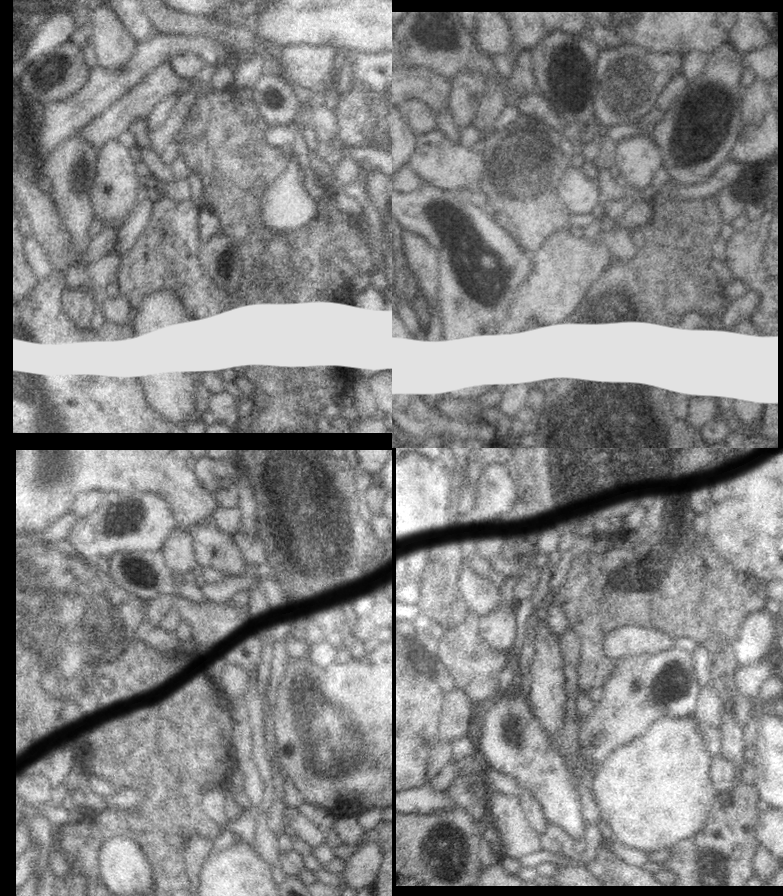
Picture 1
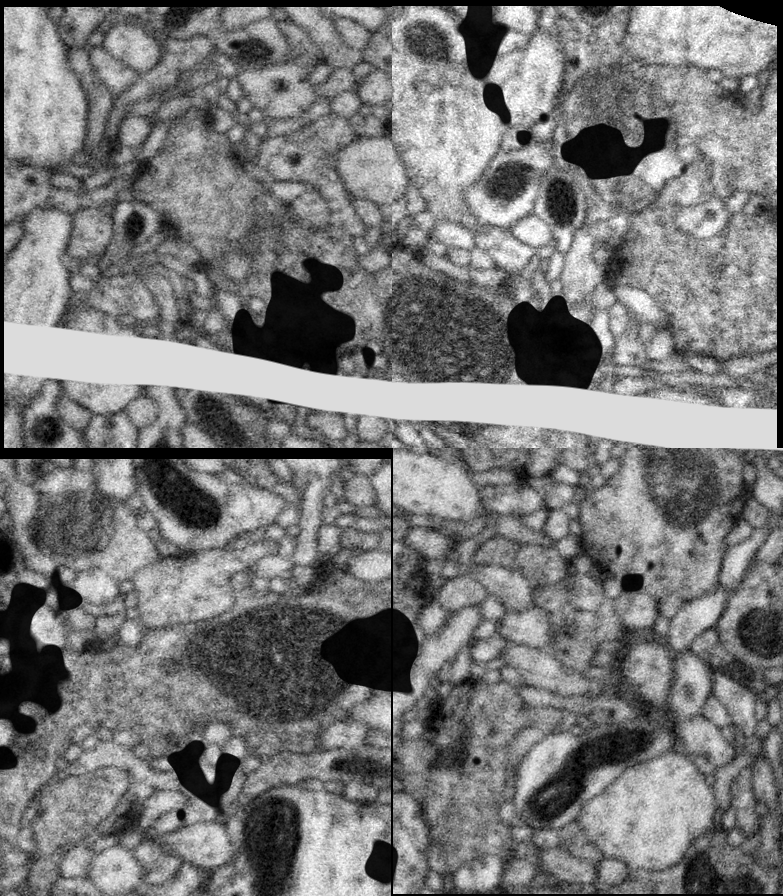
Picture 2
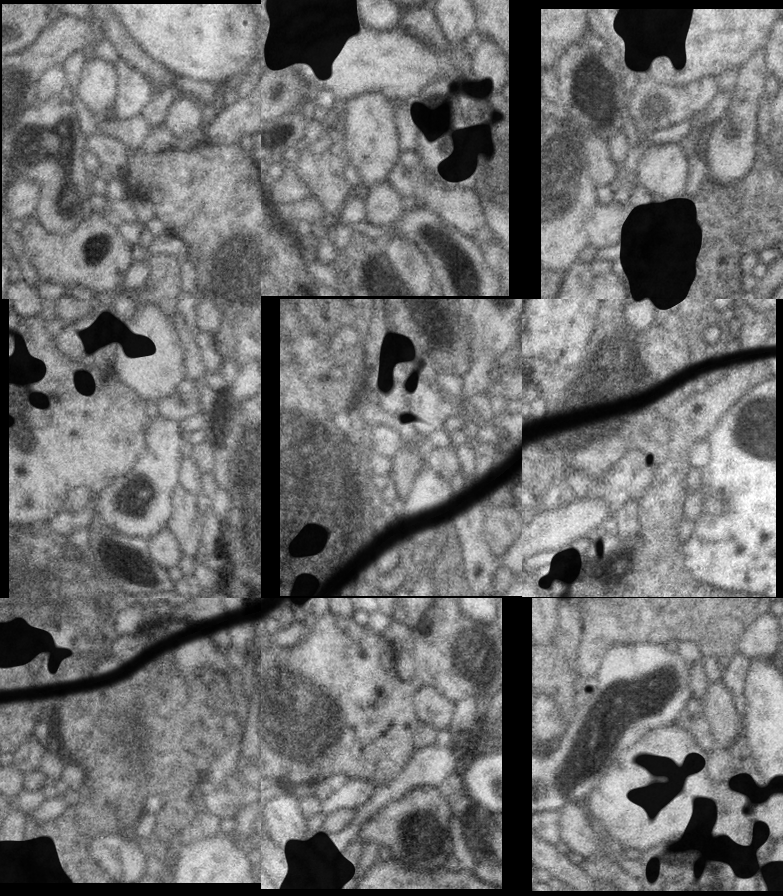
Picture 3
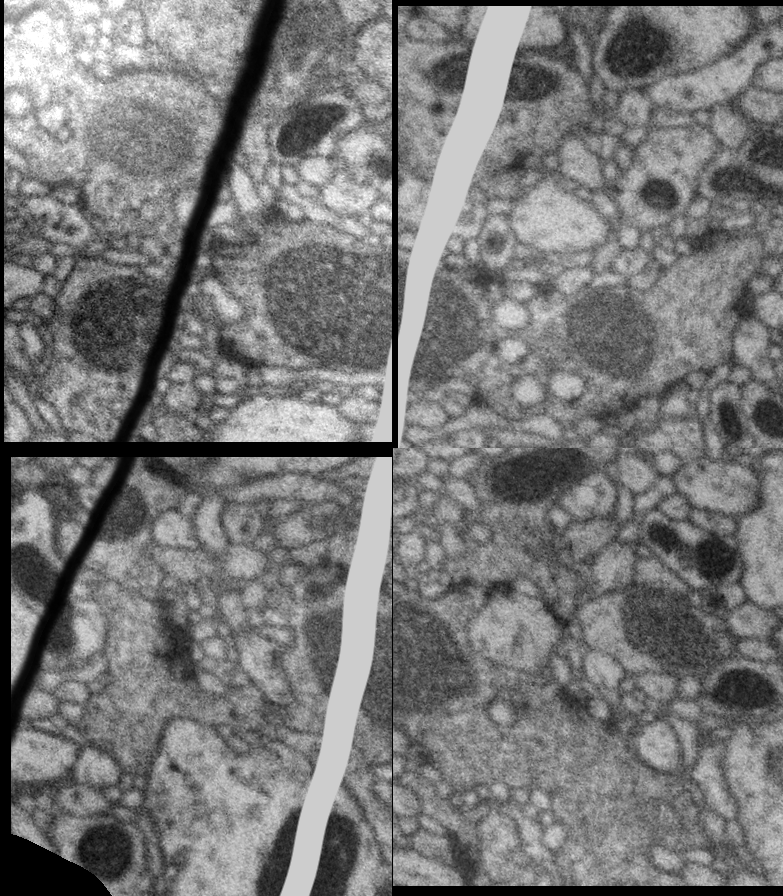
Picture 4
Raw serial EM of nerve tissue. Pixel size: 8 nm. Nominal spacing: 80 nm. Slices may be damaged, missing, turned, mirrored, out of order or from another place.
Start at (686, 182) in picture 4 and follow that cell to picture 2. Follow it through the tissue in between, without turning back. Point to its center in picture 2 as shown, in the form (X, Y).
(284, 90)

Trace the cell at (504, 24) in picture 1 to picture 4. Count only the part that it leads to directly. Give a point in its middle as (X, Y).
(749, 621)

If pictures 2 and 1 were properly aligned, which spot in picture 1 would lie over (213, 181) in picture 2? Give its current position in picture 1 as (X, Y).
(215, 162)

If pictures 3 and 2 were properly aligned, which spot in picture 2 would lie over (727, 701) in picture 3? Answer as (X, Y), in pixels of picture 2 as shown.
(551, 862)

